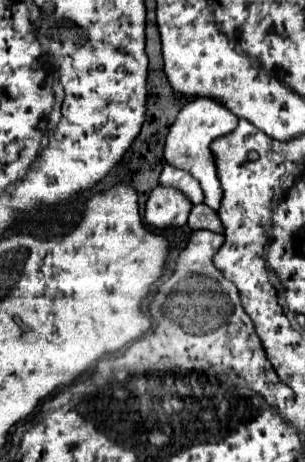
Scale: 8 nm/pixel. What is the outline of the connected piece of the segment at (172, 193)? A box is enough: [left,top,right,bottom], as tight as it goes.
[145,186,191,228]

